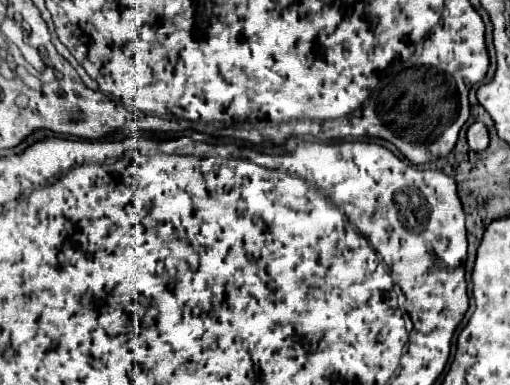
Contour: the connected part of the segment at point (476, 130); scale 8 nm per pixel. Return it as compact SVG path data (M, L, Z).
M480 122L472 124L472 126L468 128L468 132L466 132L466 140L468 140L468 146L470 146L474 152L486 150L486 148L488 148L488 142L490 142L486 126L480 124Z

